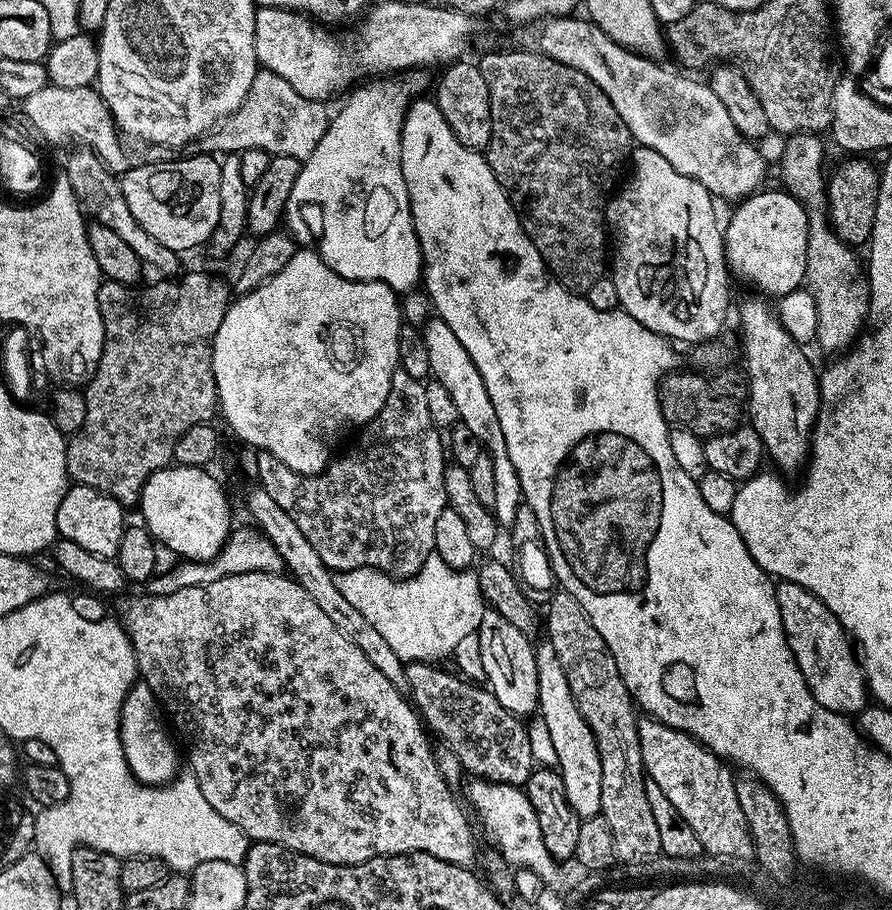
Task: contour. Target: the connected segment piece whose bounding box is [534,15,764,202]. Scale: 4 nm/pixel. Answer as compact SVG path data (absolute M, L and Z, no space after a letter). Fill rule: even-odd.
M575 15L560 16L557 18L548 18L539 25L540 33L536 36L535 51L541 52L544 56L554 58L558 62L562 62L566 66L570 66L574 70L582 70L582 74L586 74L590 78L590 82L594 82L594 86L598 86L602 90L602 94L606 94L606 98L610 98L610 102L614 102L614 110L618 110L618 114L622 118L622 122L626 122L628 132L632 135L633 141L641 148L649 148L658 154L662 154L662 158L666 158L666 162L670 162L670 166L674 166L674 170L678 170L678 174L686 174L686 178L694 178L702 186L706 186L706 190L712 197L724 200L732 200L731 202L739 202L746 196L751 196L753 192L761 187L760 184L764 180L764 156L759 152L757 145L753 141L746 140L744 136L734 126L734 121L730 119L730 113L726 111L726 106L722 106L722 101L716 97L714 90L707 82L701 80L691 80L683 71L677 70L675 67L663 68L660 62L647 56L639 56L637 52L630 52L627 48L623 48L618 42L614 42L603 32L602 29L593 24L587 18L576 20Z

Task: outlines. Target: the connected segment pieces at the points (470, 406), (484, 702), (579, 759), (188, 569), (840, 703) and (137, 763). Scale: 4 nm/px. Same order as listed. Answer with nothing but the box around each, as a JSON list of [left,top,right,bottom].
[[423,318,522,526],[404,663,534,788],[535,642,600,818],[146,527,283,596],[776,580,870,714],[120,681,182,786]]

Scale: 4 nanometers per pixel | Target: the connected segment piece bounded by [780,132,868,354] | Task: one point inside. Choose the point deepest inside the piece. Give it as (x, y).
(834, 279)

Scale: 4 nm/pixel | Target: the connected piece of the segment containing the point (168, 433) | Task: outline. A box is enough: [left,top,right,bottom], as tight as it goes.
[66,271,230,506]

